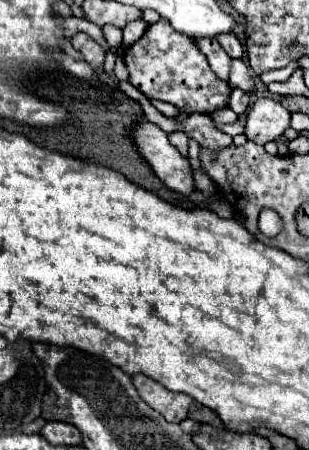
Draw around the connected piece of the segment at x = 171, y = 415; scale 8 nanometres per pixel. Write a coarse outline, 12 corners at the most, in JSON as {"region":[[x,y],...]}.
{"region":[[135,374],[139,396],[169,422],[188,417],[193,399]]}

